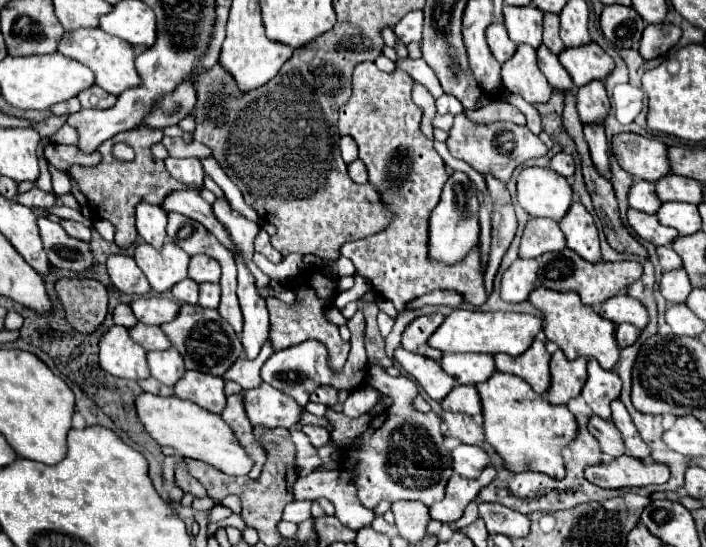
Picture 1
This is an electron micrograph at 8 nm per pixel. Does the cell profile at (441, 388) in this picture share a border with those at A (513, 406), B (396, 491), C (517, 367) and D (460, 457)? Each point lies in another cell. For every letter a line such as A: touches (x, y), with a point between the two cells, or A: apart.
A: apart
B: touches (412, 378)
C: apart
D: apart

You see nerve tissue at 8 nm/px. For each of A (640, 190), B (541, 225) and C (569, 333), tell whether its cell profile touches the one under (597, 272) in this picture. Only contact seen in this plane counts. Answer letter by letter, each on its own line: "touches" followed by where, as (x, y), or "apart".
A: apart
B: touches (551, 252)
C: touches (568, 291)

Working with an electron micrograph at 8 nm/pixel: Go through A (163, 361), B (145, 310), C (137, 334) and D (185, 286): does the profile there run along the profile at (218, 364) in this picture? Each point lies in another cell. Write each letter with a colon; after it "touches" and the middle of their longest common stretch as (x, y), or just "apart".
A: touches (181, 357)
B: touches (173, 318)
C: touches (167, 336)
D: touches (191, 304)

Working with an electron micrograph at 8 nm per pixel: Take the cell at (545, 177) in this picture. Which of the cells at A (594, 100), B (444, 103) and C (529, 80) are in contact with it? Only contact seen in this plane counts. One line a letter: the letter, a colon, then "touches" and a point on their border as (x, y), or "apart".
A: apart
B: apart
C: apart

